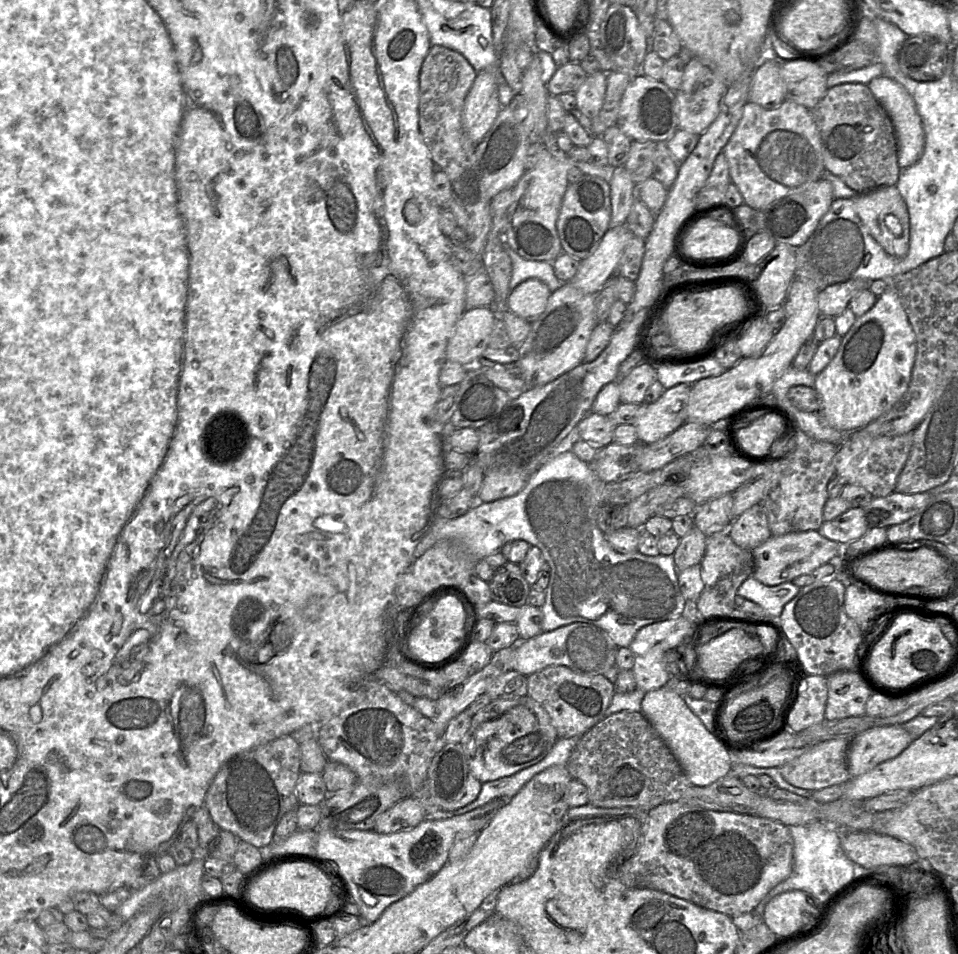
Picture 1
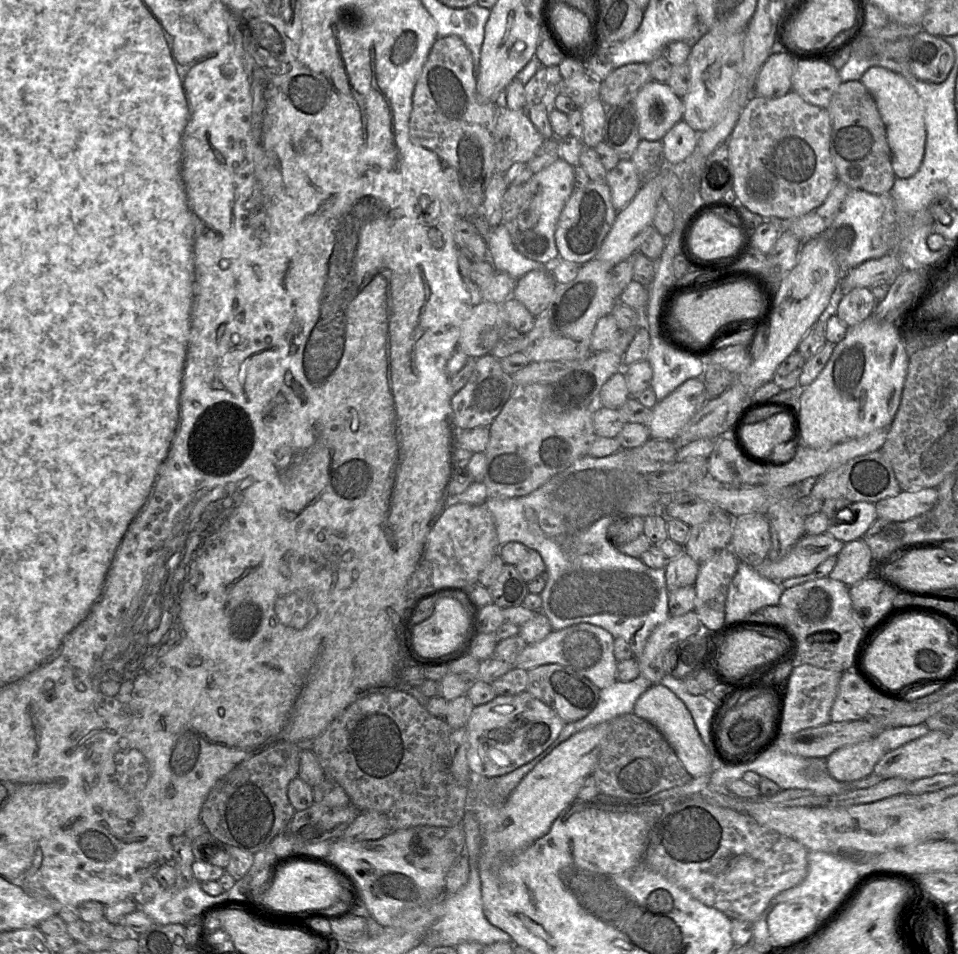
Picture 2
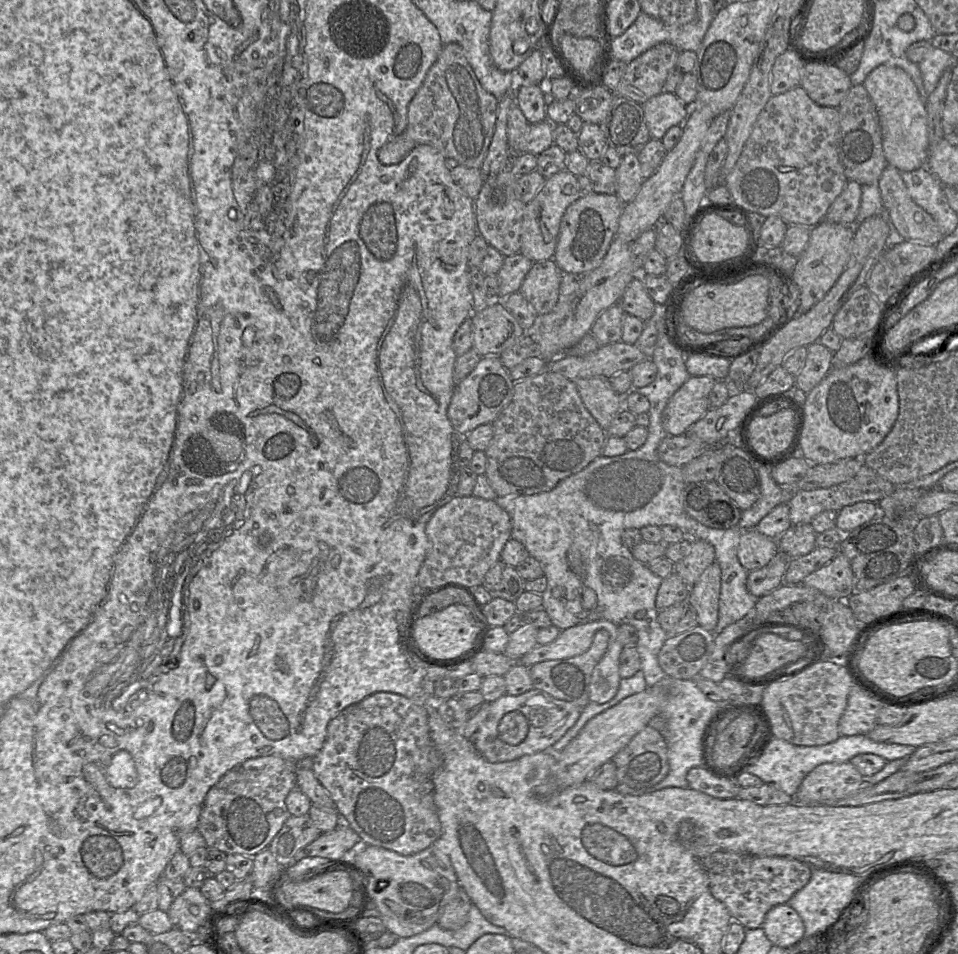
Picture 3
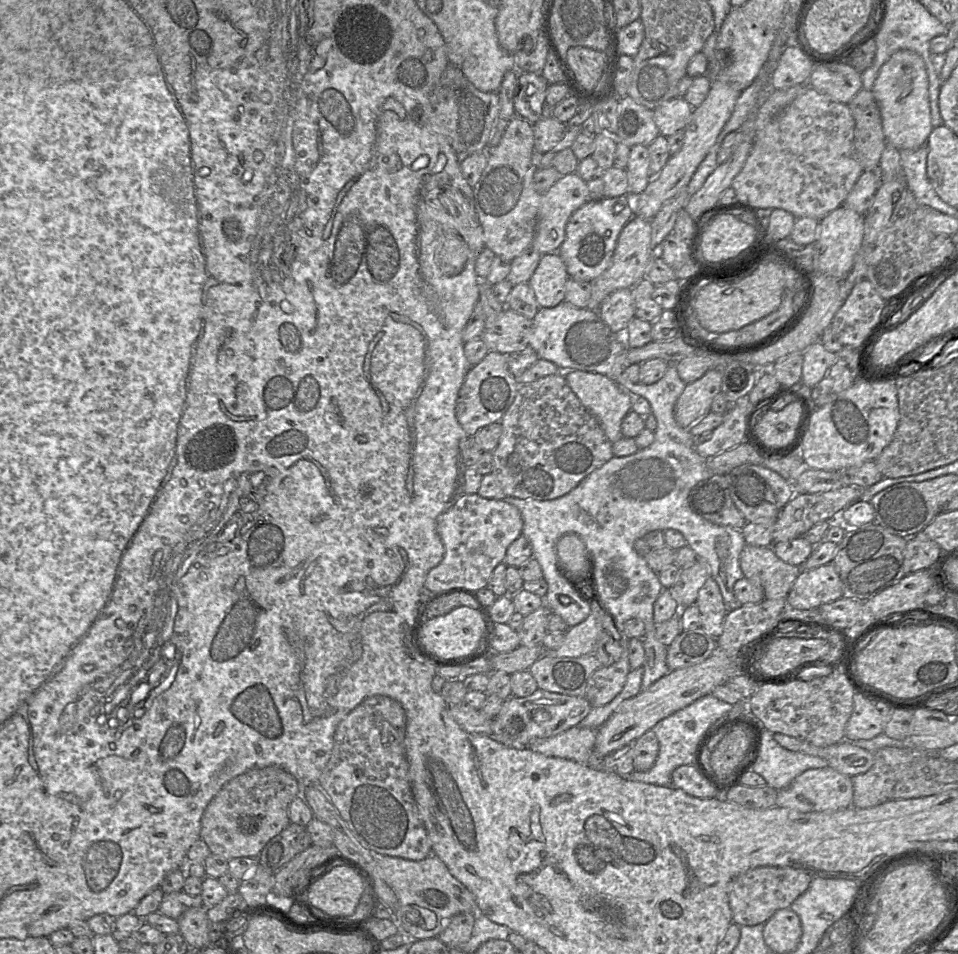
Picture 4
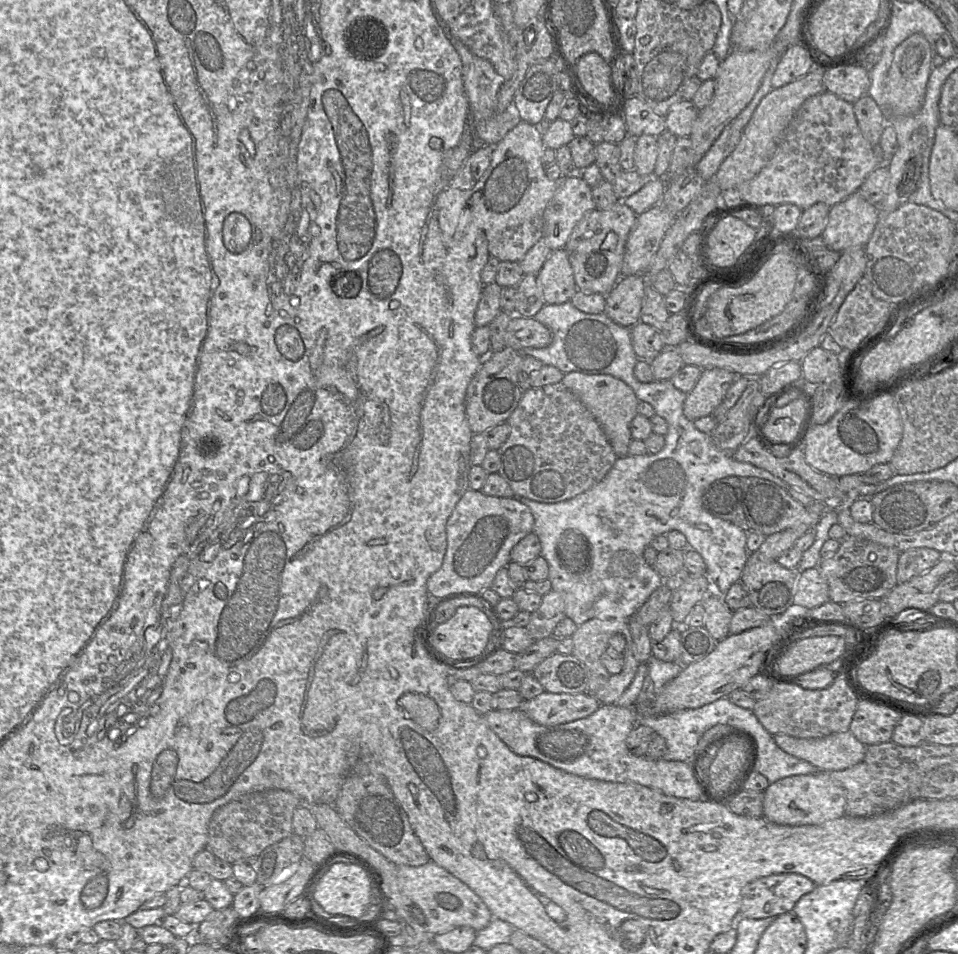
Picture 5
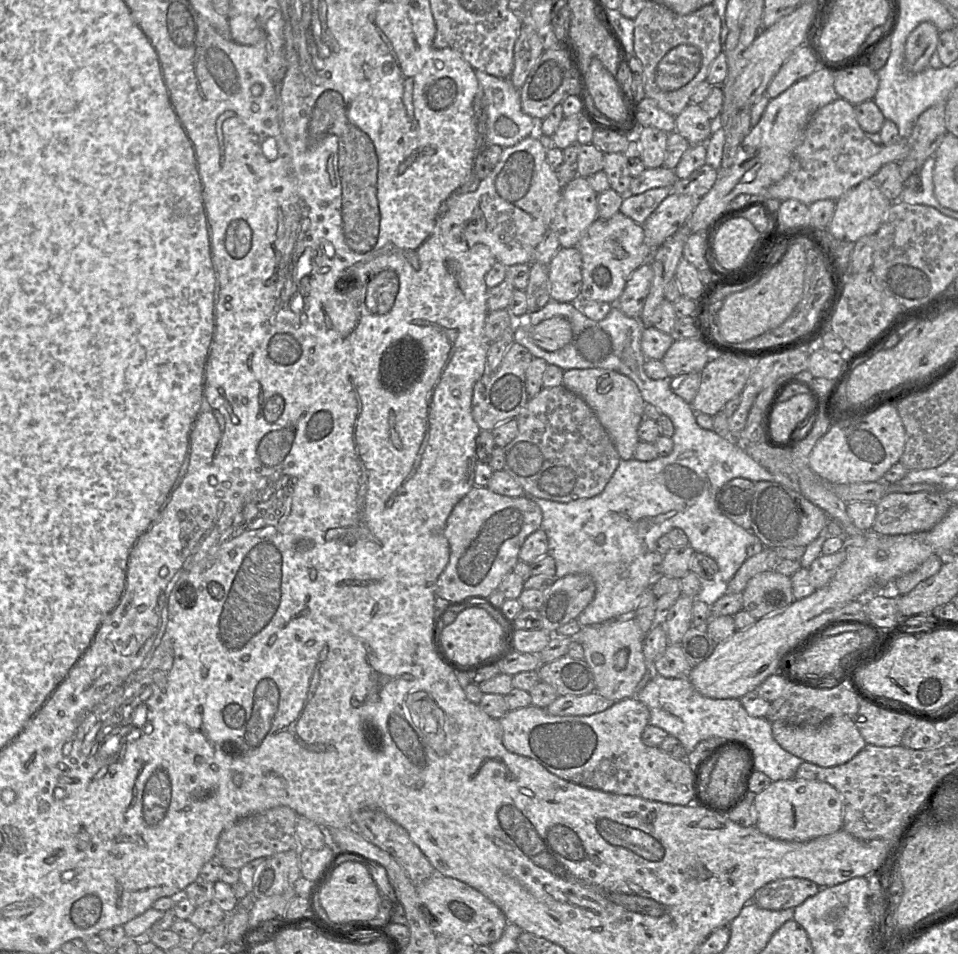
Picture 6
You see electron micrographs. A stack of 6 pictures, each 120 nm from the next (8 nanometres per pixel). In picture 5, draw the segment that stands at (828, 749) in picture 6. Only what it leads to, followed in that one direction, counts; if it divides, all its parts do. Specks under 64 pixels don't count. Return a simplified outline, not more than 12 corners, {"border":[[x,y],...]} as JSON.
{"border":[[850,730],[818,738],[776,734],[784,752],[819,771],[850,768],[866,746]]}

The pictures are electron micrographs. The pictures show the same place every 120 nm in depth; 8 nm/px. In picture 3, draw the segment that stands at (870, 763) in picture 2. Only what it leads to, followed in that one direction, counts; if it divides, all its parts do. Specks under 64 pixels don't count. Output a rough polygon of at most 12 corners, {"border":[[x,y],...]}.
{"border":[[851,762],[824,763],[791,796],[798,804],[845,798],[863,785]]}

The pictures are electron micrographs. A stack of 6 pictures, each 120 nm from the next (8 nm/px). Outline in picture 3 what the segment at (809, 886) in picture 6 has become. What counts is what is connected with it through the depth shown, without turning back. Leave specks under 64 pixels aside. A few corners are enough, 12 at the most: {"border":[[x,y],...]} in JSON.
{"border":[[679,823],[678,843],[707,874],[732,921],[760,928],[812,876],[788,857],[707,846]]}

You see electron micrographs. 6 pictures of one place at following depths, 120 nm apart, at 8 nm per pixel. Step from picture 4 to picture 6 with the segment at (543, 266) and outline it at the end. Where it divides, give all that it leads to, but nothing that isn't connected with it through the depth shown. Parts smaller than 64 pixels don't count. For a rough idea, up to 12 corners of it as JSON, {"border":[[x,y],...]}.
{"border":[[560,247],[548,264],[549,294],[573,302],[582,286],[582,256]]}

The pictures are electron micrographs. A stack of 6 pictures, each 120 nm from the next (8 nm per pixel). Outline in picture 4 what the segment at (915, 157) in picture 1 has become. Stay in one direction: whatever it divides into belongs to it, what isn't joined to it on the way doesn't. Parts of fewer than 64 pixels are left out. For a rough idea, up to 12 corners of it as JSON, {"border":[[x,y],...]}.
{"border":[[898,50],[871,92],[886,142],[927,143],[933,129],[923,58]]}

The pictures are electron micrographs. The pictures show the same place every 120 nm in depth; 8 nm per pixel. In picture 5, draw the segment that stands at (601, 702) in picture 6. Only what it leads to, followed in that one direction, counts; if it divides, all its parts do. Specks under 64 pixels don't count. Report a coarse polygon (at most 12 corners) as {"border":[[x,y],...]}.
{"border":[[544,691],[518,710],[543,726],[590,716],[601,703],[586,692]]}

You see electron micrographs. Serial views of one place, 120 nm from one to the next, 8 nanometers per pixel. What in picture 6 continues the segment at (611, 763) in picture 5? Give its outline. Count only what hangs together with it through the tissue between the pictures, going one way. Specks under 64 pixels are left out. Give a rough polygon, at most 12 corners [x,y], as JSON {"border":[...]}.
{"border":[[636,698],[499,721],[508,751],[564,780],[671,805],[692,769],[641,735]]}

